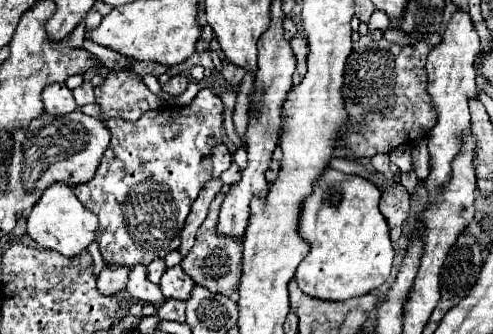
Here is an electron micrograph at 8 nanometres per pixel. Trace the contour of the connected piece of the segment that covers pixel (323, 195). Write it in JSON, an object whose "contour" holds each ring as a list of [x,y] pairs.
{"contour":[[[328,168],[321,179],[315,183],[313,193],[303,203],[301,213],[301,235],[309,241],[311,251],[297,267],[297,283],[303,293],[309,293],[315,299],[327,301],[345,301],[351,297],[359,297],[371,293],[385,285],[393,267],[393,243],[389,239],[389,225],[379,211],[379,195],[381,191],[365,177],[356,174],[344,174]]]}

